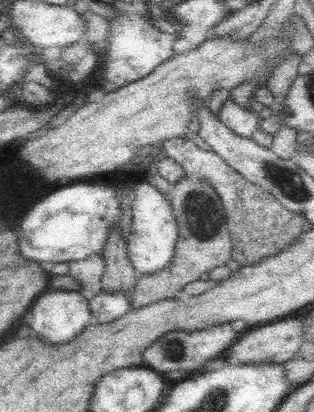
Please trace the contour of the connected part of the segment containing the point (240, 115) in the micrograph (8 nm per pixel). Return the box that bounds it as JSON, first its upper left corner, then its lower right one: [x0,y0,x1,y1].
[220,101,260,141]

